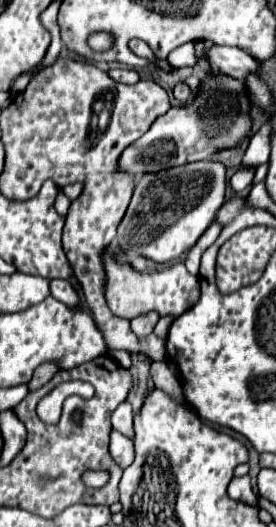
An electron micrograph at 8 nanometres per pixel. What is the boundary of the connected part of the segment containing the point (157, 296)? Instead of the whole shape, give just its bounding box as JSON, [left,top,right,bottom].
[102,247,200,319]

